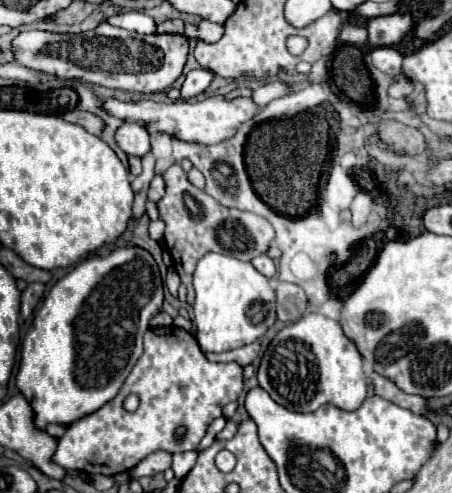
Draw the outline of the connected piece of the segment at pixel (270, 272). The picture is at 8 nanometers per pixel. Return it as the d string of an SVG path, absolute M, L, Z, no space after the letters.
M263 254L263 256L257 256L255 260L251 260L251 264L261 272L261 274L265 274L265 276L275 276L275 264L273 264L273 260L267 256L267 254Z

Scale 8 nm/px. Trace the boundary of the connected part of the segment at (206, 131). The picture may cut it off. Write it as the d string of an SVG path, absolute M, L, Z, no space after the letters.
M213 96L205 100L177 100L177 102L153 102L153 100L141 100L141 102L123 102L117 98L105 98L103 108L111 112L111 116L119 116L127 122L141 122L151 136L155 134L169 134L171 138L193 142L193 144L219 144L227 138L231 138L239 124L247 122L255 112L259 112L259 106L251 98L235 98L225 100L223 96Z

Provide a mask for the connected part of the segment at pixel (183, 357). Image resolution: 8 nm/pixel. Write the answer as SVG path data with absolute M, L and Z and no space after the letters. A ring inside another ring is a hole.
M177 326L149 328L145 332L145 352L139 358L139 362L133 366L131 374L127 376L121 392L111 402L107 402L103 408L99 408L97 412L93 412L93 414L81 418L79 422L71 424L69 430L65 432L65 436L59 438L59 446L57 446L57 452L55 452L53 460L59 466L63 466L65 470L75 468L75 470L87 472L89 476L93 476L93 474L113 476L113 474L131 470L147 454L157 452L157 450L167 450L171 454L185 452L185 450L195 450L197 444L201 442L205 430L207 430L207 424L211 420L219 418L221 408L229 402L235 402L237 396L241 394L241 390L243 390L243 368L237 362L229 362L229 364L209 362L205 358L205 354L201 352L193 334L189 334L183 328L177 328ZM131 392L135 392L141 400L139 408L135 412L127 412L123 408L123 400ZM179 424L187 426L187 436L181 444L177 444L173 440L173 432Z

